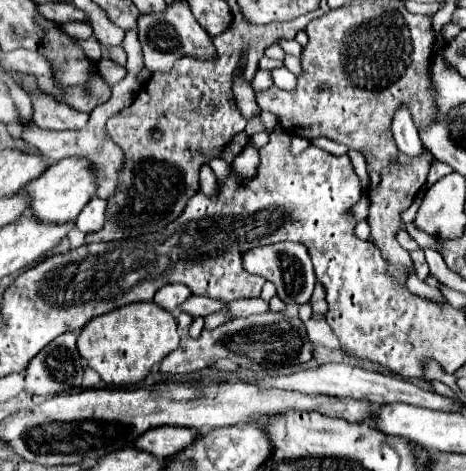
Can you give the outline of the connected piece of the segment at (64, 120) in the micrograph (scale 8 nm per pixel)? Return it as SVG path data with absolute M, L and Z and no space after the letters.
M23 78L19 84L33 100L33 106L35 106L33 122L39 128L77 130L77 128L83 128L87 124L89 114L77 112L77 110L69 108L67 104L61 104L61 102L55 102L53 98L47 98L45 94L41 94L41 90L37 90L37 84L33 78Z

